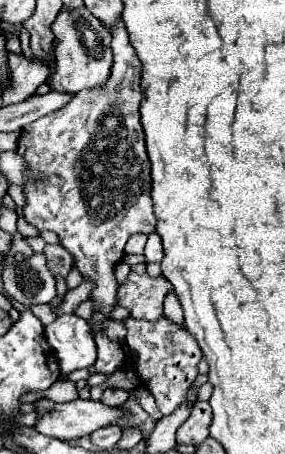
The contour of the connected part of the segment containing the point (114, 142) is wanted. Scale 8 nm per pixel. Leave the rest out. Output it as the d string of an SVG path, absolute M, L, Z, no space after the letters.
M122 18L112 26L114 70L110 84L102 92L78 92L74 98L50 116L42 116L22 128L18 154L34 172L40 172L46 182L42 186L24 186L26 206L24 218L38 230L56 232L60 244L74 256L74 264L84 278L92 278L96 288L92 300L96 312L90 324L96 328L98 360L96 372L112 374L124 364L124 350L118 342L110 342L100 334L102 320L118 304L114 264L124 256L124 244L136 232L154 232L150 160L144 148L144 132L140 126L140 60L128 42L128 32Z

